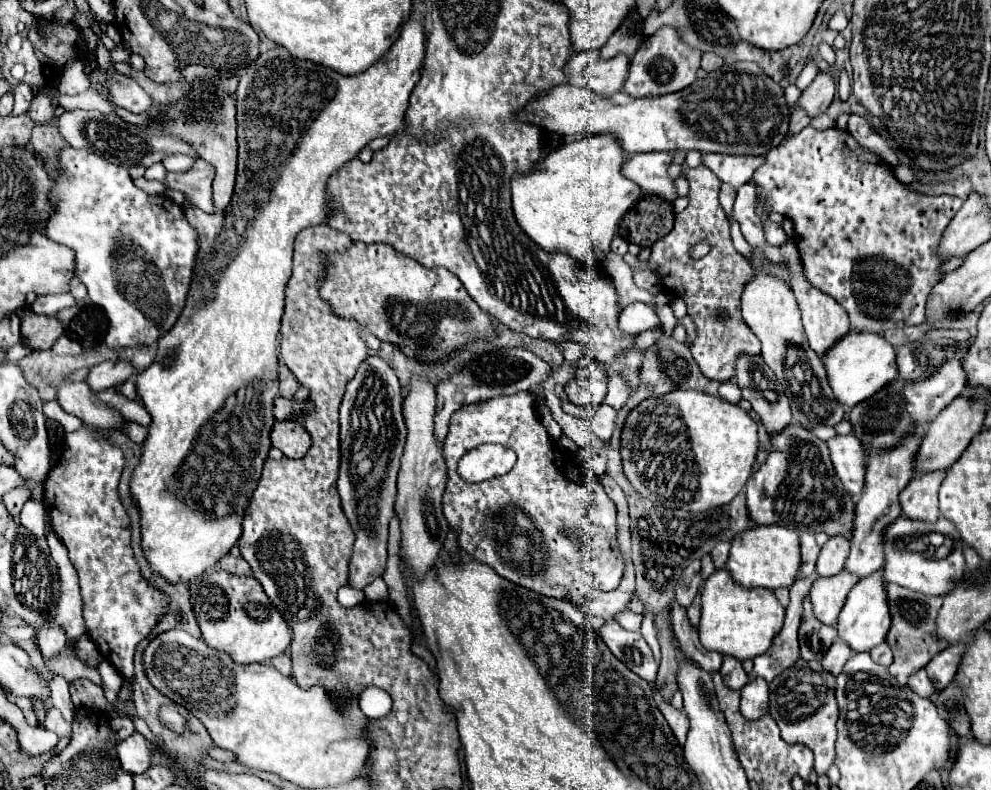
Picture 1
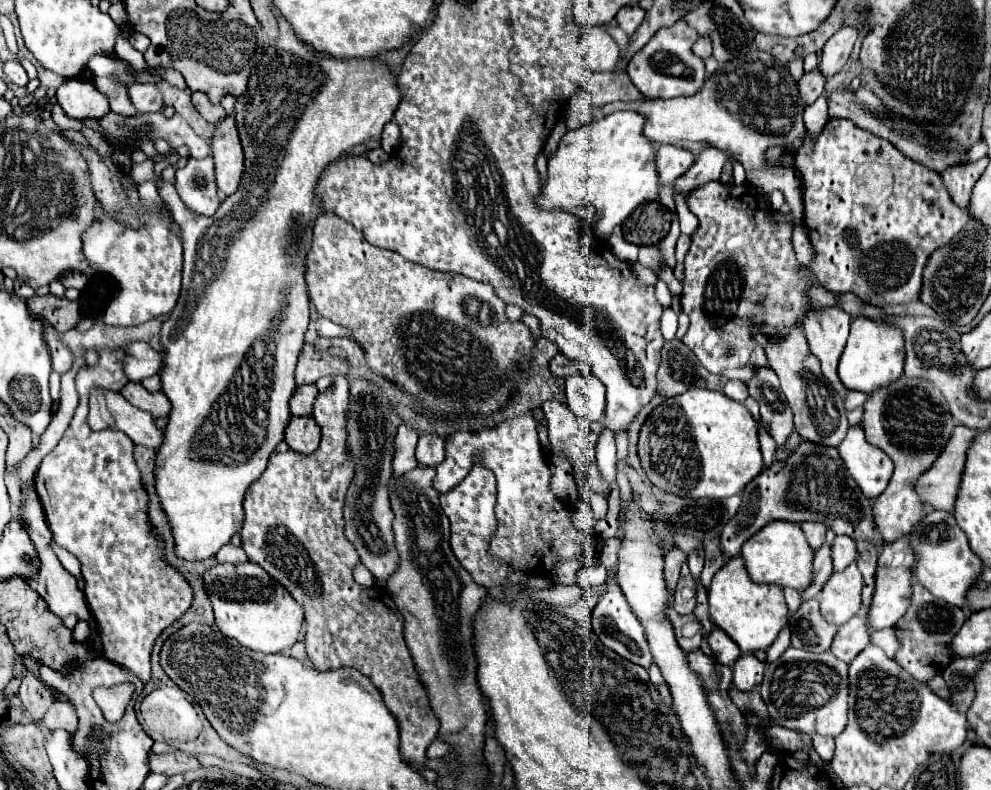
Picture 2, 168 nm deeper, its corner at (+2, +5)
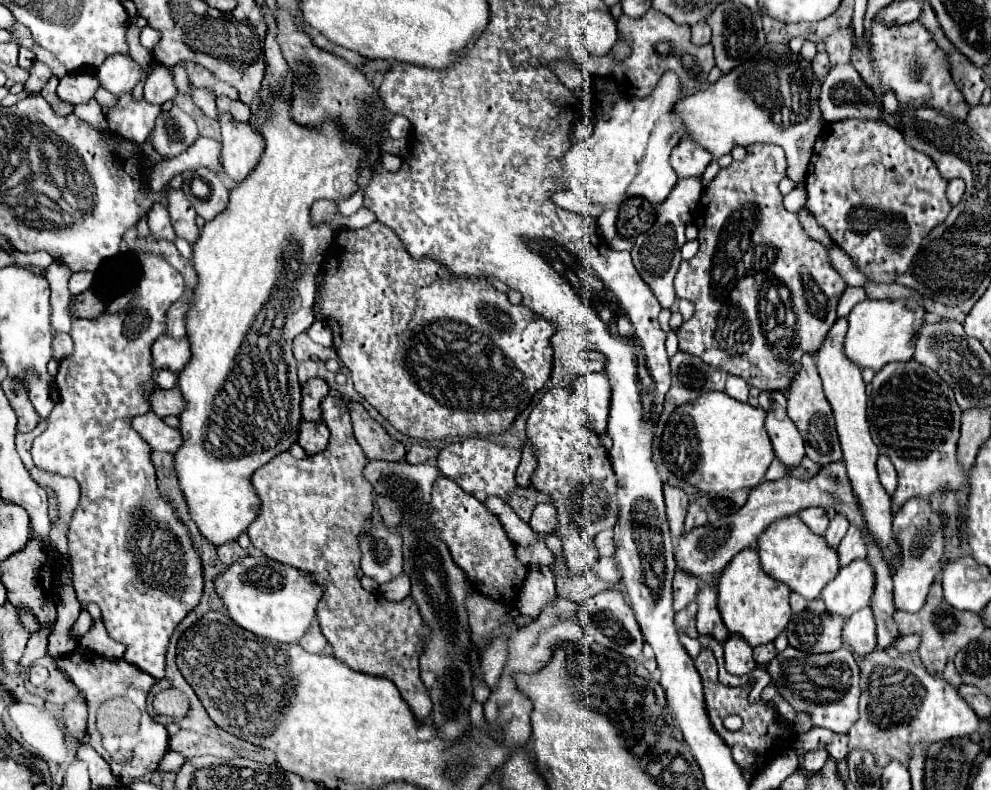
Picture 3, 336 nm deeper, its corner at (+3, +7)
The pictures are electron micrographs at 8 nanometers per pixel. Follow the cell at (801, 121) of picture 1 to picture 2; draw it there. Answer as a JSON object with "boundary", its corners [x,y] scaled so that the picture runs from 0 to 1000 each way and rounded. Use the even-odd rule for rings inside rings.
{"boundary":[[[822,86],[814,94],[810,94],[810,99],[806,101],[806,122],[816,134],[826,122],[830,122],[830,109],[832,109],[832,99],[826,94],[826,86]]]}

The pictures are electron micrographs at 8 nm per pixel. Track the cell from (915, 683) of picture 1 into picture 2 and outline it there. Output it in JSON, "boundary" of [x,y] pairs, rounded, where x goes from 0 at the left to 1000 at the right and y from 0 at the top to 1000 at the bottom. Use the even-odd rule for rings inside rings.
{"boundary":[[[948,853],[946,858],[939,858],[939,863],[935,866],[946,881],[950,881],[950,884],[958,884],[958,873],[954,871],[954,861],[952,861],[952,856]]]}

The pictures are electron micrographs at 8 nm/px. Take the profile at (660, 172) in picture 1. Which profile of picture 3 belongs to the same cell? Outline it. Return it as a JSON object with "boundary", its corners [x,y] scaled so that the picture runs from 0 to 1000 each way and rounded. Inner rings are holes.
{"boundary":[[[694,172],[688,177],[688,182],[684,182],[678,190],[678,197],[676,197],[678,213],[686,225],[708,223],[716,203],[718,203],[716,192],[712,192],[706,182],[700,182],[700,177],[696,177]]]}

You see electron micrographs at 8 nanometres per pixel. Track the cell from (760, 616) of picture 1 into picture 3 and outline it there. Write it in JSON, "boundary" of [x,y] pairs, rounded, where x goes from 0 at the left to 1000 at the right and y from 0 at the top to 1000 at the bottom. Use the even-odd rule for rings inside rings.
{"boundary":[[[759,694],[741,704],[725,734],[725,772],[729,785],[737,800],[749,803],[757,818],[781,813],[781,808],[795,792],[799,780],[795,757],[797,744],[769,724],[765,699]]]}

